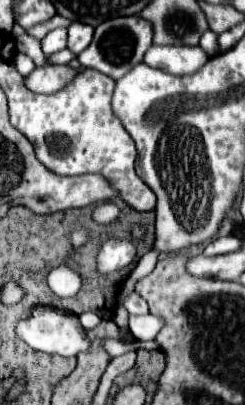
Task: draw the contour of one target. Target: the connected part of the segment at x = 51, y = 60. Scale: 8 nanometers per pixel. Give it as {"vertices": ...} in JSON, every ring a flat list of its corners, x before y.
{"vertices":[[66,48,48,57,47,60,49,65,64,65,68,64,75,57,76,56]]}

